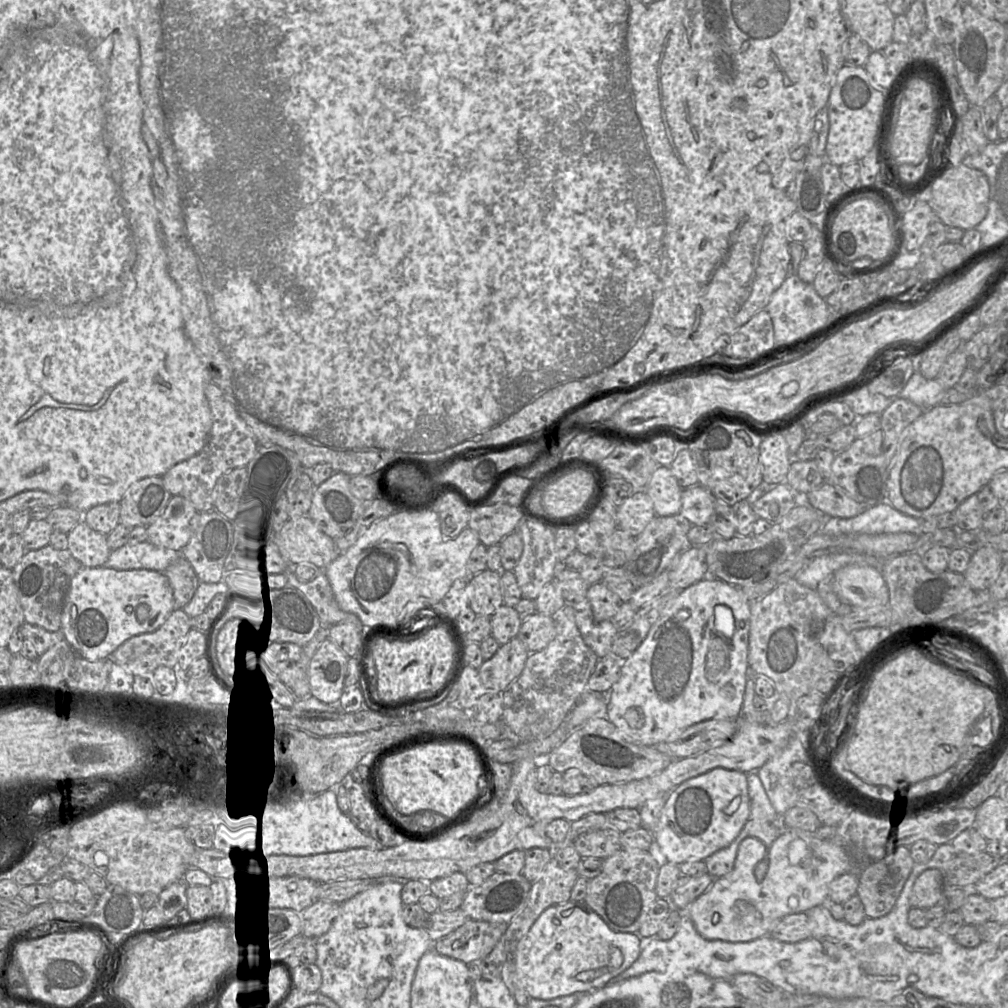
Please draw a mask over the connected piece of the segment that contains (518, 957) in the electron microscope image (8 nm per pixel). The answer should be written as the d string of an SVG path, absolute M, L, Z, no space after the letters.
M569 900L552 905L541 913L527 934L518 942L512 960L519 986L529 998L550 1000L604 987L635 962L641 949L642 941L635 933L614 931L585 901Z

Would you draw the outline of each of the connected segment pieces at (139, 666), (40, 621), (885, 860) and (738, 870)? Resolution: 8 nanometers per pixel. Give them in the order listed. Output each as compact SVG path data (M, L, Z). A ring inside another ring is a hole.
M174 609L157 630L131 637L111 654L111 659L134 676L152 673L159 666L176 667L180 649L191 628L191 617L183 609Z
M50 544L38 550L26 551L20 562L13 568L14 582L24 611L25 621L48 631L61 629L61 610L71 579L83 565L68 549L58 550Z
M897 847L858 872L856 895L864 906L866 917L882 917L893 909L915 864L910 847Z
M782 828L770 847L755 837L746 837L739 845L734 868L725 876L714 878L708 890L681 911L689 915L706 939L746 942L769 935L773 926L788 914L827 904L831 881L847 871L855 871L854 863L840 845L819 839L813 832ZM766 858L767 871L763 878L757 878L753 869Z

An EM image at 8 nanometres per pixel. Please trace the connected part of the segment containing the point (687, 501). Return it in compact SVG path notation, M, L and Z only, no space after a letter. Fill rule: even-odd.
M700 484L685 488L680 514L692 525L704 525L710 522L716 501L714 495Z

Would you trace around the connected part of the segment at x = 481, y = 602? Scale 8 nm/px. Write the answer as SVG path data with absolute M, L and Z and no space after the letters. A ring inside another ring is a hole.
M484 570L468 579L469 606L477 615L491 617L504 604L501 591L501 574Z

